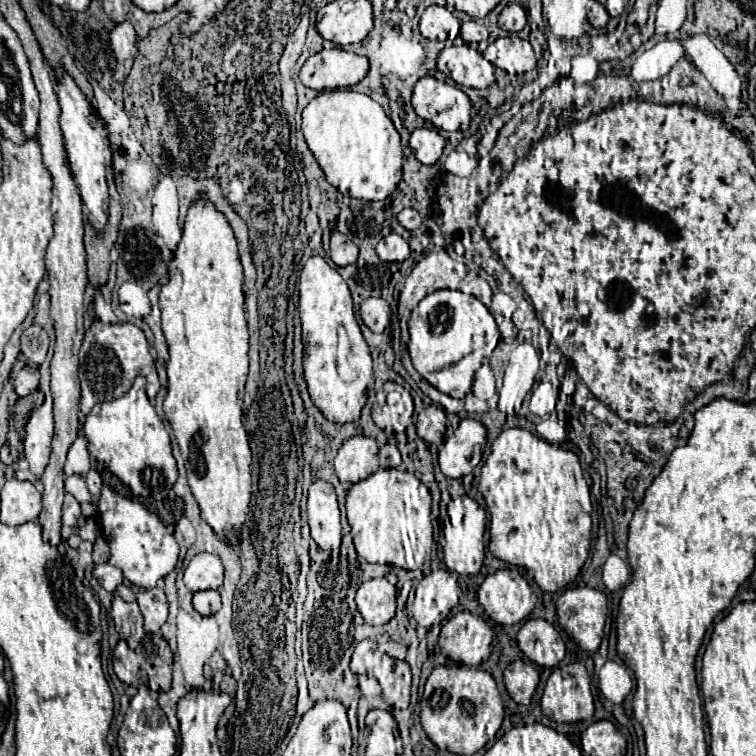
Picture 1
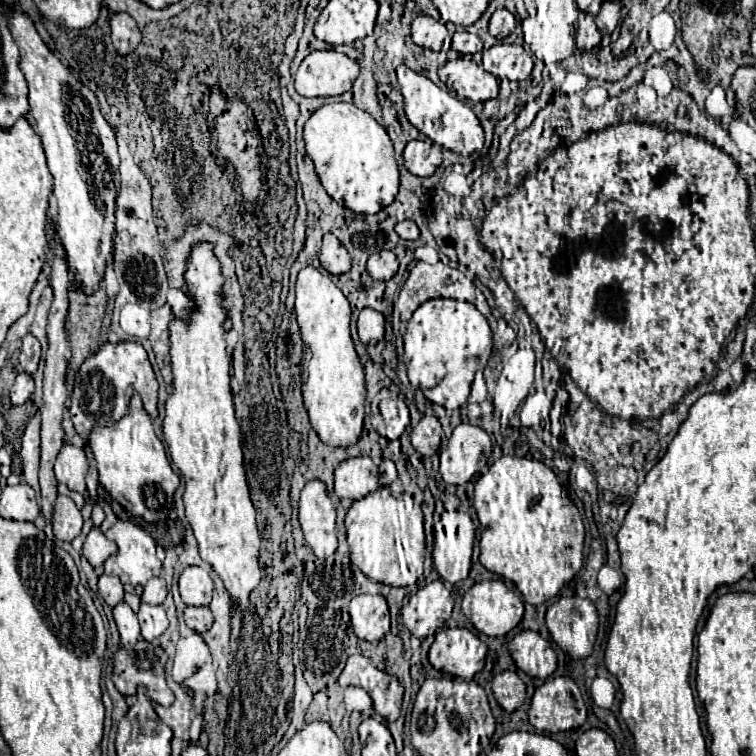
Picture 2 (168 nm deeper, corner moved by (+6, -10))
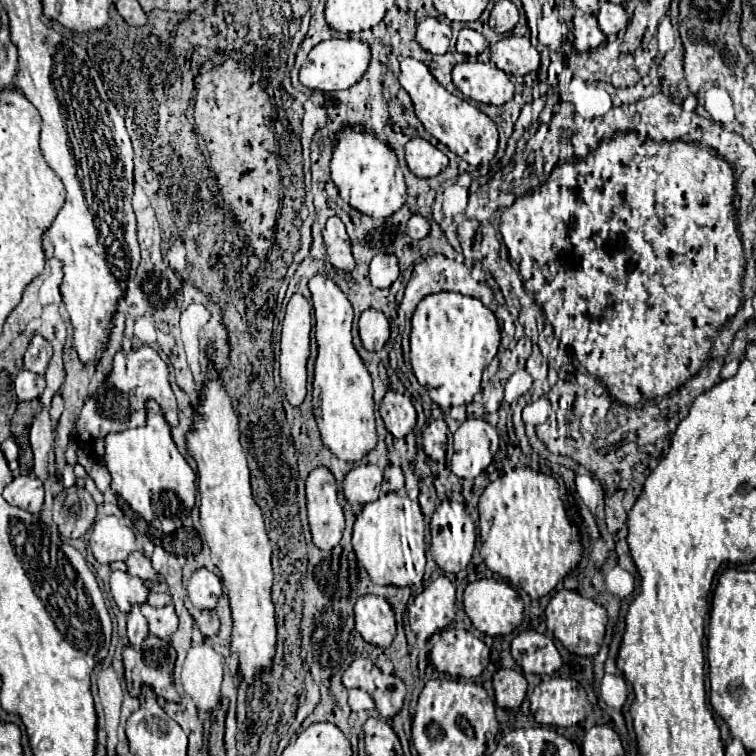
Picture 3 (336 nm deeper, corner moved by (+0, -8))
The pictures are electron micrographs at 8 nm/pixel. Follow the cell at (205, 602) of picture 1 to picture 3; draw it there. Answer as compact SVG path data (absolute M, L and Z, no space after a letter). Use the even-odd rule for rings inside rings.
M202 610L200 612L200 618L196 620L198 624L198 630L204 634L204 636L214 636L220 628L220 622L218 622L218 614L216 610Z

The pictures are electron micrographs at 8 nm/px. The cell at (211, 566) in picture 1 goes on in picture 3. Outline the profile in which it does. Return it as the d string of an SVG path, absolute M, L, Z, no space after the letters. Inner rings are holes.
M200 568L192 574L188 582L188 598L196 608L200 610L216 608L220 594L222 594L222 582L214 572Z

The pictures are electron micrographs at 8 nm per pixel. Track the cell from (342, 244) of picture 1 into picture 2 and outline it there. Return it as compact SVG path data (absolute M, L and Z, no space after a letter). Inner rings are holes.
M326 234L322 238L320 264L330 274L344 274L344 272L350 270L350 256L348 256L346 248L340 244L340 240L334 234Z

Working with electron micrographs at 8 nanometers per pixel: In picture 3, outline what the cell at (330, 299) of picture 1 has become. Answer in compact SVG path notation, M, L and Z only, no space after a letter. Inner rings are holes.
M316 274L308 282L312 294L312 306L316 316L316 342L318 358L314 364L314 382L312 382L312 404L322 442L336 454L340 460L356 462L362 460L376 444L376 426L374 426L374 400L372 400L372 378L366 370L360 354L352 344L352 304L340 286Z

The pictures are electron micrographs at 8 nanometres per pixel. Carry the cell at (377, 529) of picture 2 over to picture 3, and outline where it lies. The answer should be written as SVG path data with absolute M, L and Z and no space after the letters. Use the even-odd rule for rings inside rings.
M396 492L382 494L376 502L366 504L360 510L360 514L356 514L352 546L354 546L358 566L366 568L374 584L394 584L394 586L422 584L426 567L425 532L426 524L418 502L412 502L408 496L402 498ZM392 518L394 518L394 532L398 536L398 542L394 542L394 548L390 548Z

